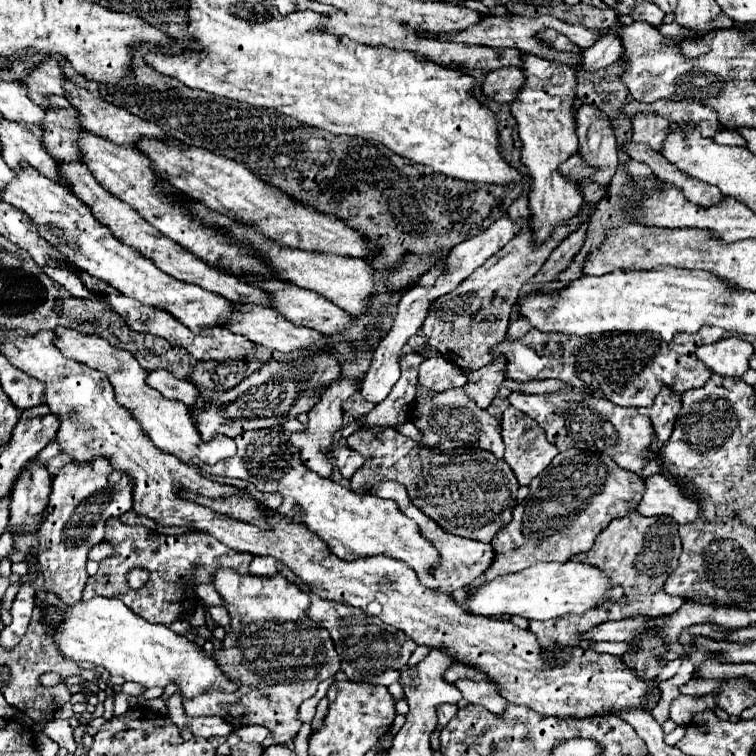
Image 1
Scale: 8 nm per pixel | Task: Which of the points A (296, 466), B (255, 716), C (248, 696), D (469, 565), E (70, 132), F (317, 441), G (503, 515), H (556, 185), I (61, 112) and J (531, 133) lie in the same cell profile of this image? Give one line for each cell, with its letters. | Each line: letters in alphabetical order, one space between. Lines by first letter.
A
B C
D
E I
F
G
H J

